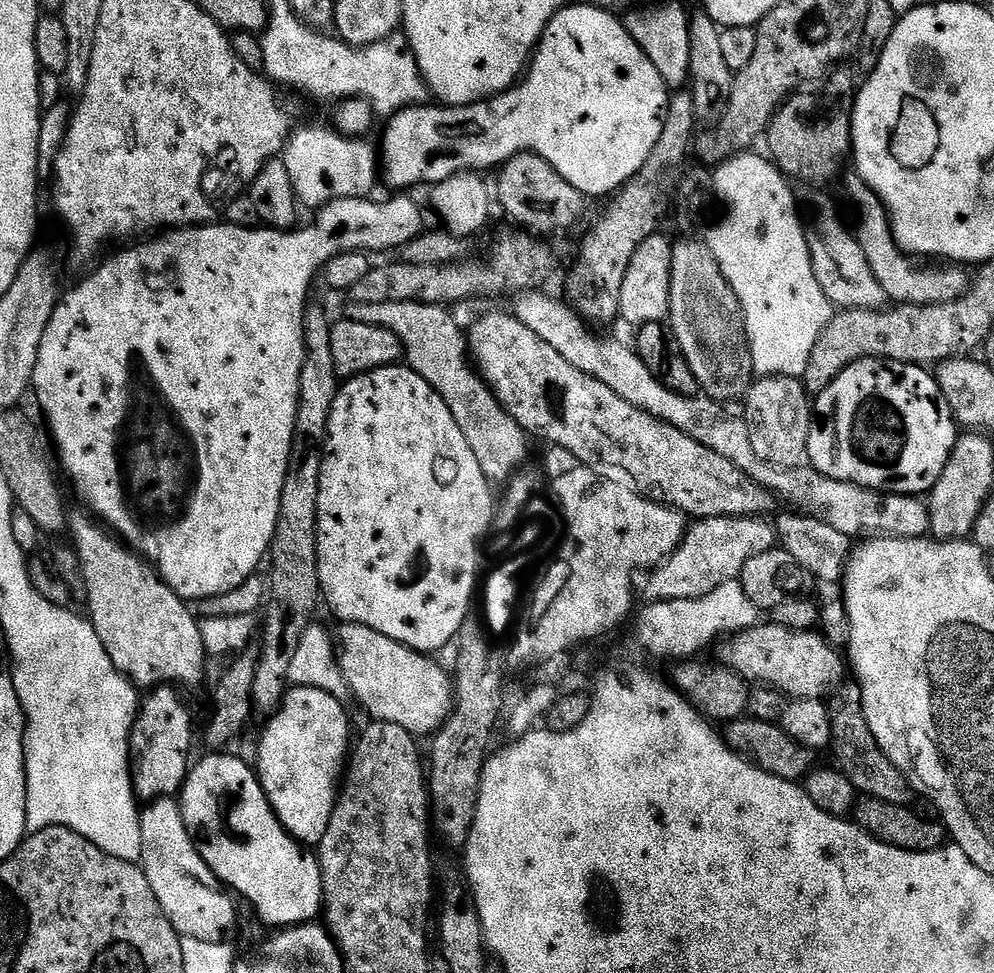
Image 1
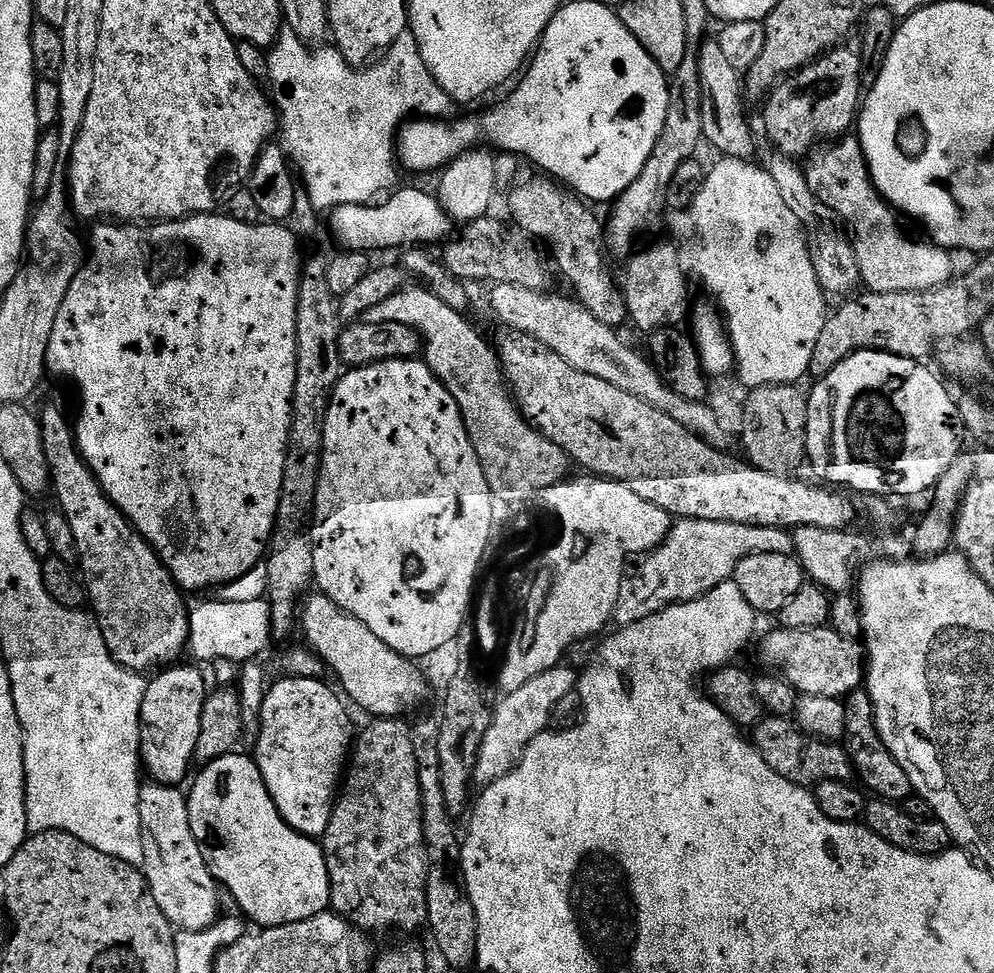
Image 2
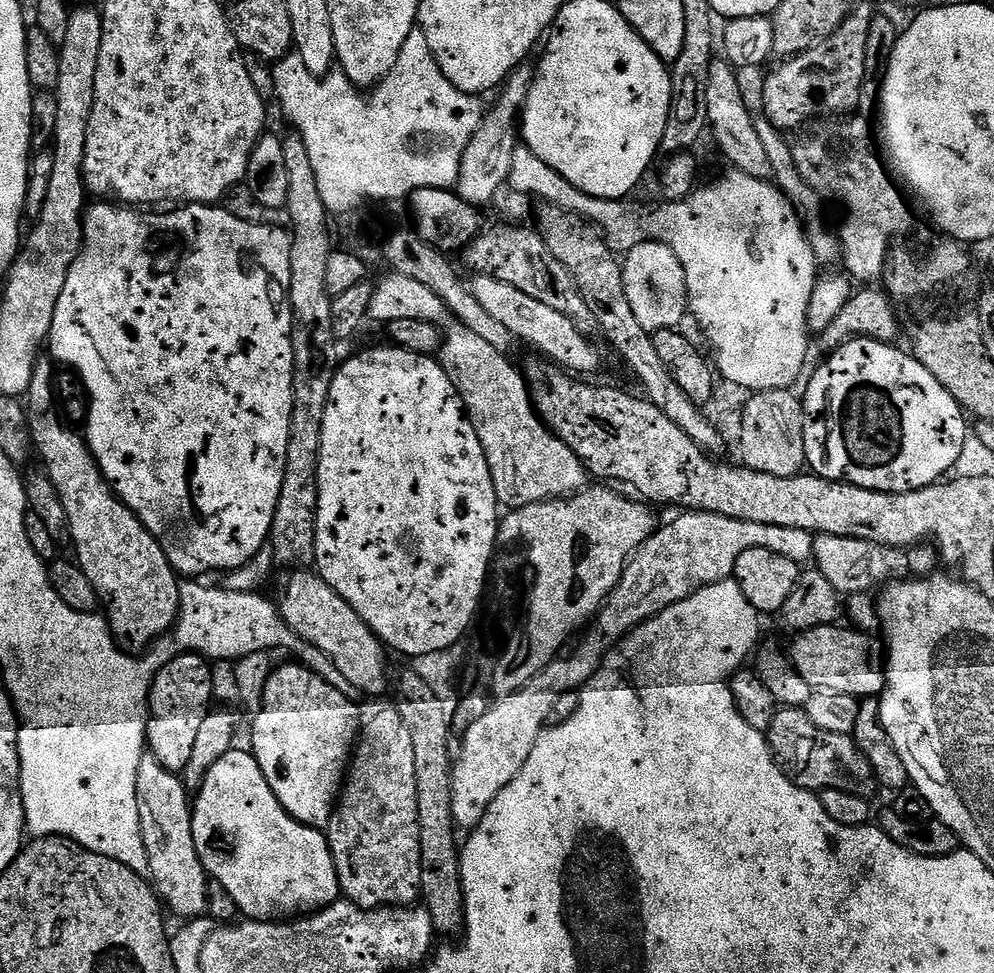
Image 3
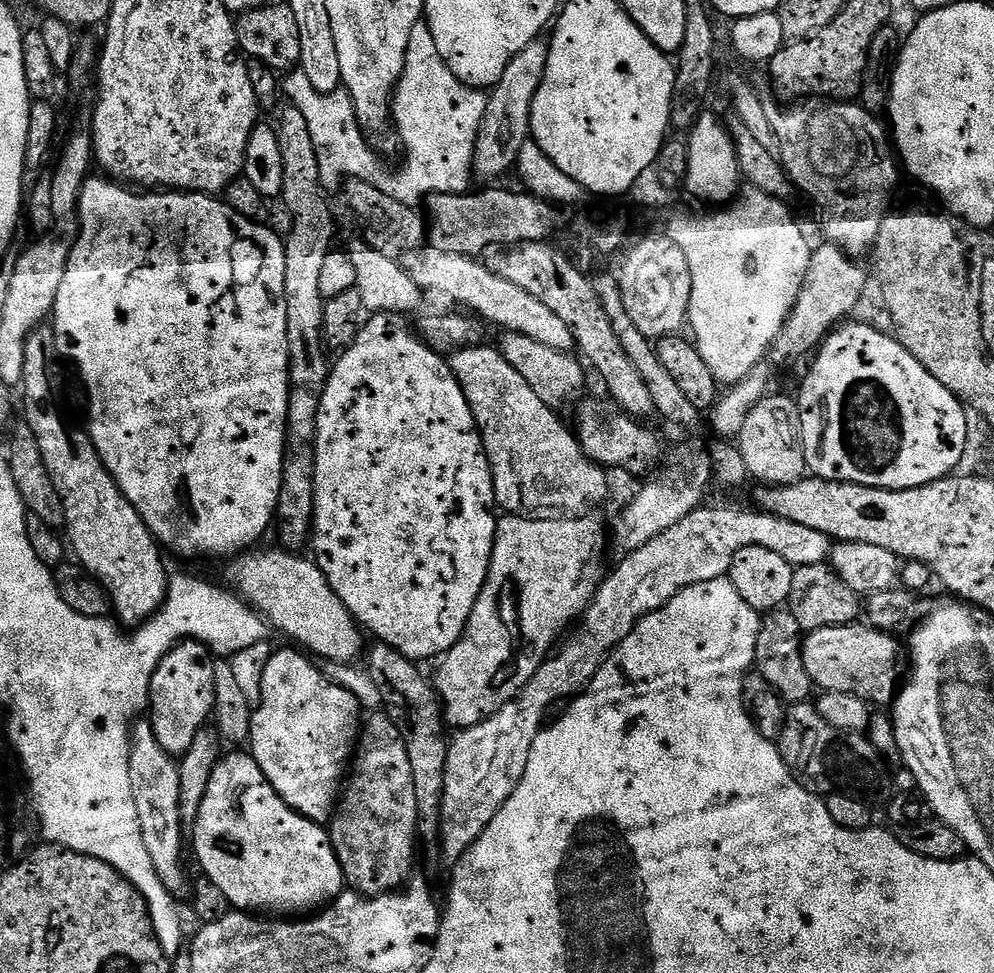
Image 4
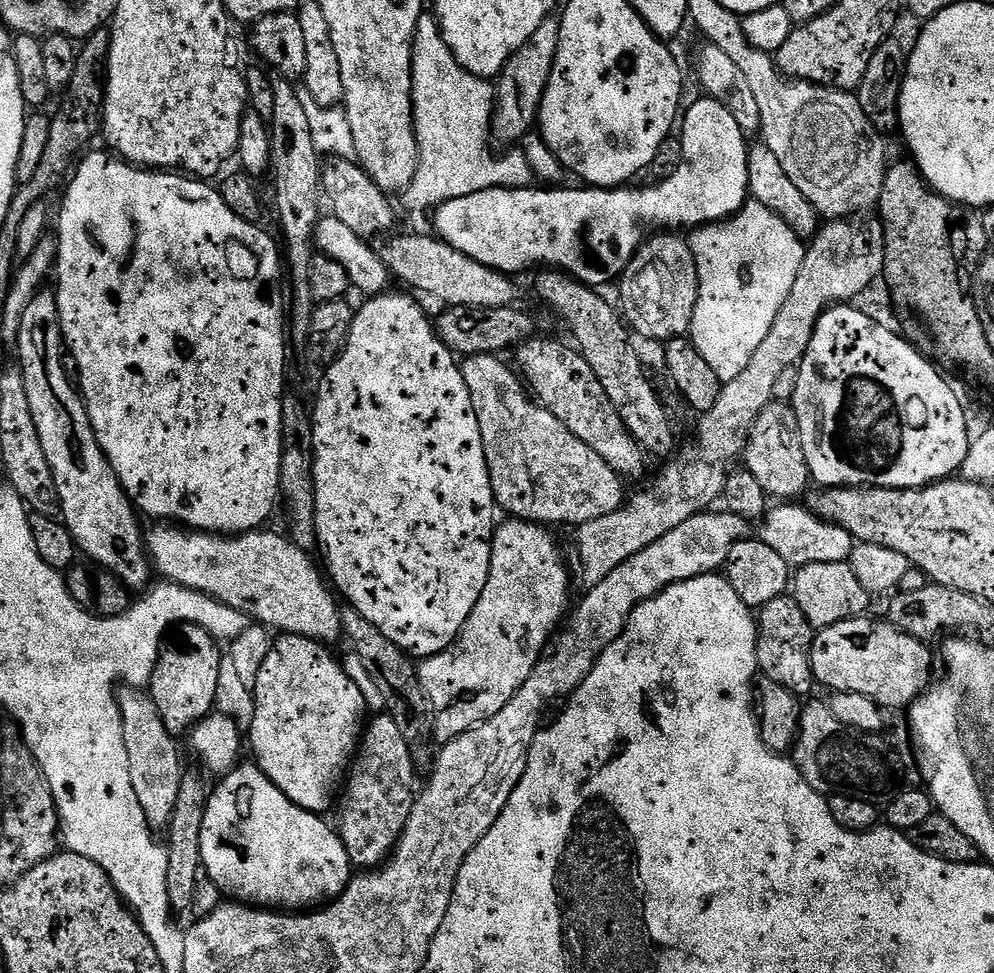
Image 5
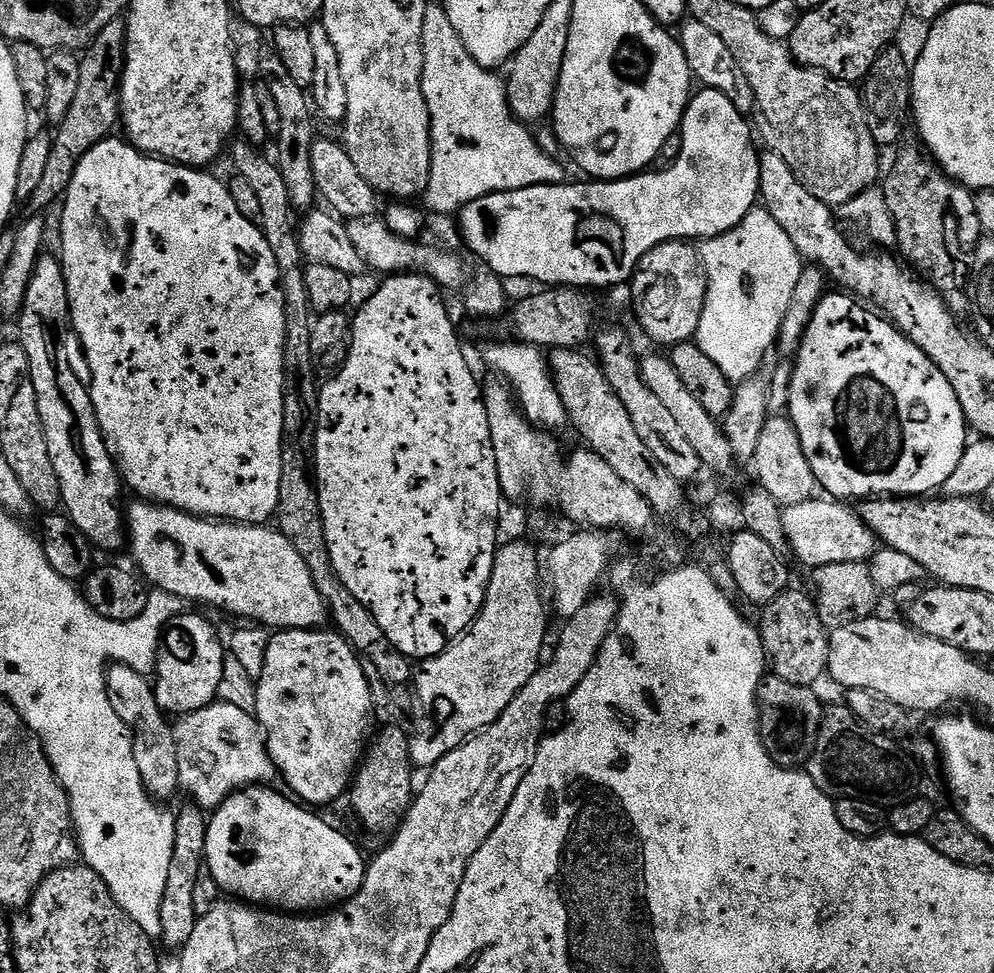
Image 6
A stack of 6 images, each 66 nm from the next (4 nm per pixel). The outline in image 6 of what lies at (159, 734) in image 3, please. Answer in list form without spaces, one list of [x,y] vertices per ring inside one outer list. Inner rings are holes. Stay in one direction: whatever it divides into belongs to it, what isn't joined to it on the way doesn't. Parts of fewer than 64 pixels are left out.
[[[191,610],[174,617],[160,635],[160,651],[156,653],[154,687],[161,710],[165,714],[183,714],[217,703],[225,655],[225,641],[220,641],[215,626],[206,617]]]

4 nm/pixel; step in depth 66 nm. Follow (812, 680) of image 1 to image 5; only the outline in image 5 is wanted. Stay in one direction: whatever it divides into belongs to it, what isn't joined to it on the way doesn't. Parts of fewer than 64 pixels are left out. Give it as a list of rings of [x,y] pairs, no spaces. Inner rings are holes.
[[[867,615],[857,616],[855,620],[838,622],[829,628],[821,628],[815,633],[812,642],[812,674],[817,685],[825,684],[833,693],[849,692],[866,694],[875,704],[885,710],[891,708],[907,709],[918,697],[924,695],[933,683],[932,652],[925,641],[899,632],[887,619],[868,620]]]

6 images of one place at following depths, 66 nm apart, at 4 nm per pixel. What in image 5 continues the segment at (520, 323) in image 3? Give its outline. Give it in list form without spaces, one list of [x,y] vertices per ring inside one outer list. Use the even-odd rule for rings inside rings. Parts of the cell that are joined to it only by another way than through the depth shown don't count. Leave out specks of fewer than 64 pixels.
[[[393,235],[391,238],[393,240],[388,240],[385,242],[384,245],[379,245],[378,251],[380,253],[380,257],[382,258],[382,262],[386,265],[386,267],[389,270],[389,273],[393,277],[396,276],[398,279],[401,280],[402,283],[404,284],[409,284],[410,287],[412,288],[417,288],[412,289],[415,290],[417,293],[420,292],[425,292],[426,295],[428,296],[433,296],[434,299],[436,300],[441,300],[442,303],[444,303],[444,306],[451,306],[453,308],[511,308],[513,305],[517,303],[516,300],[516,288],[514,285],[511,284],[509,277],[505,275],[503,272],[495,272],[492,268],[487,268],[486,266],[482,266],[475,260],[474,258],[466,258],[466,254],[462,254],[458,250],[454,250],[454,246],[450,246],[449,244],[446,243],[446,241],[441,240],[437,238],[435,235],[432,236],[396,236]]]

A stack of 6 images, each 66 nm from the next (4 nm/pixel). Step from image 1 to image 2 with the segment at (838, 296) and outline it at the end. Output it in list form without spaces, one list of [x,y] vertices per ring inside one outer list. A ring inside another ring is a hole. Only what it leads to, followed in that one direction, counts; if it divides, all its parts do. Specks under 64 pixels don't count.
[[[773,155],[773,160],[766,164],[768,173],[778,182],[778,191],[782,193],[782,198],[786,201],[786,206],[794,210],[804,230],[804,241],[808,244],[810,262],[814,262],[814,274],[818,274],[818,282],[824,288],[825,293],[832,292],[839,298],[847,297],[855,293],[861,287],[860,267],[856,251],[852,248],[851,239],[842,231],[838,223],[836,213],[831,212],[818,198],[818,194],[813,190],[812,183],[808,180],[807,171],[800,168],[795,159],[790,156]]]

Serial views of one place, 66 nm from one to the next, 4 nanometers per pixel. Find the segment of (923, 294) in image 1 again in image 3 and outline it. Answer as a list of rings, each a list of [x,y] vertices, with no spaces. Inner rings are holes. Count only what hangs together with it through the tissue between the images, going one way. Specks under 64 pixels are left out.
[[[860,114],[817,119],[804,134],[805,136],[800,141],[792,144],[792,153],[794,162],[798,166],[798,174],[802,174],[804,181],[820,195],[820,199],[825,205],[833,204],[836,207],[836,216],[840,219],[838,239],[842,264],[843,267],[848,267],[847,275],[853,281],[861,280],[861,285],[871,285],[879,276],[881,279],[885,275],[890,249],[894,244],[892,239],[908,224],[908,204],[904,201],[905,193],[903,191],[900,193],[896,189],[897,181],[890,175],[889,169],[878,151],[878,140],[874,135],[873,125],[871,128],[860,117]]]

